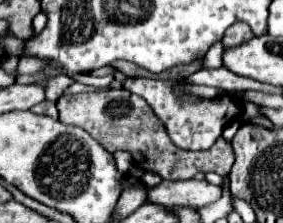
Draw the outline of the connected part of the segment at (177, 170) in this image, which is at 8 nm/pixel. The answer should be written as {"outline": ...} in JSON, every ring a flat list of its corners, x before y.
{"outline":[[111,89,65,95,57,99,59,119,67,125,83,127,93,139,97,139,109,153,129,151,133,155,135,165,145,171,153,171,163,179,193,179,195,173,215,171,219,175,227,175,235,161,235,153,231,151,231,143,223,137,207,151,183,151,171,143,165,127,159,123,157,115,151,111,145,99,131,93,111,93]]}

